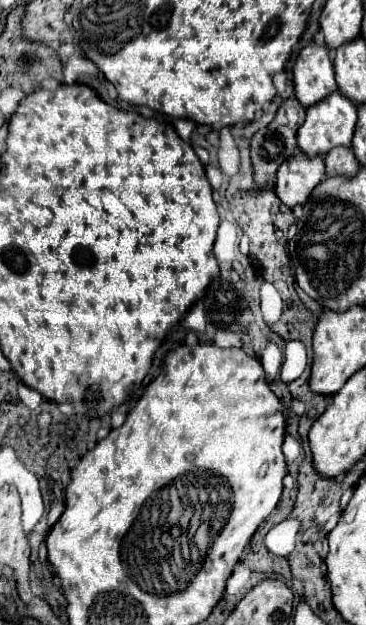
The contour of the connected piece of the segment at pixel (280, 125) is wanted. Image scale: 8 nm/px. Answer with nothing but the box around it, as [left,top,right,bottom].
[251,99,305,191]

